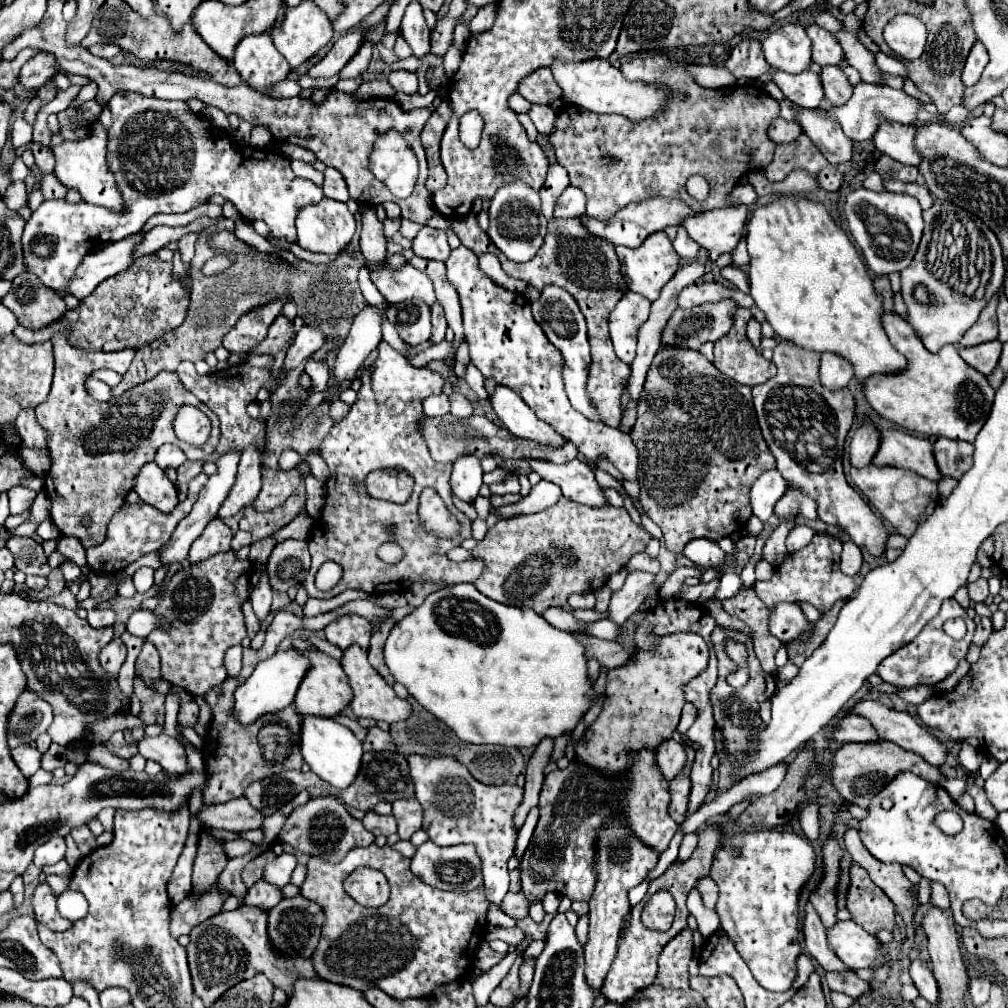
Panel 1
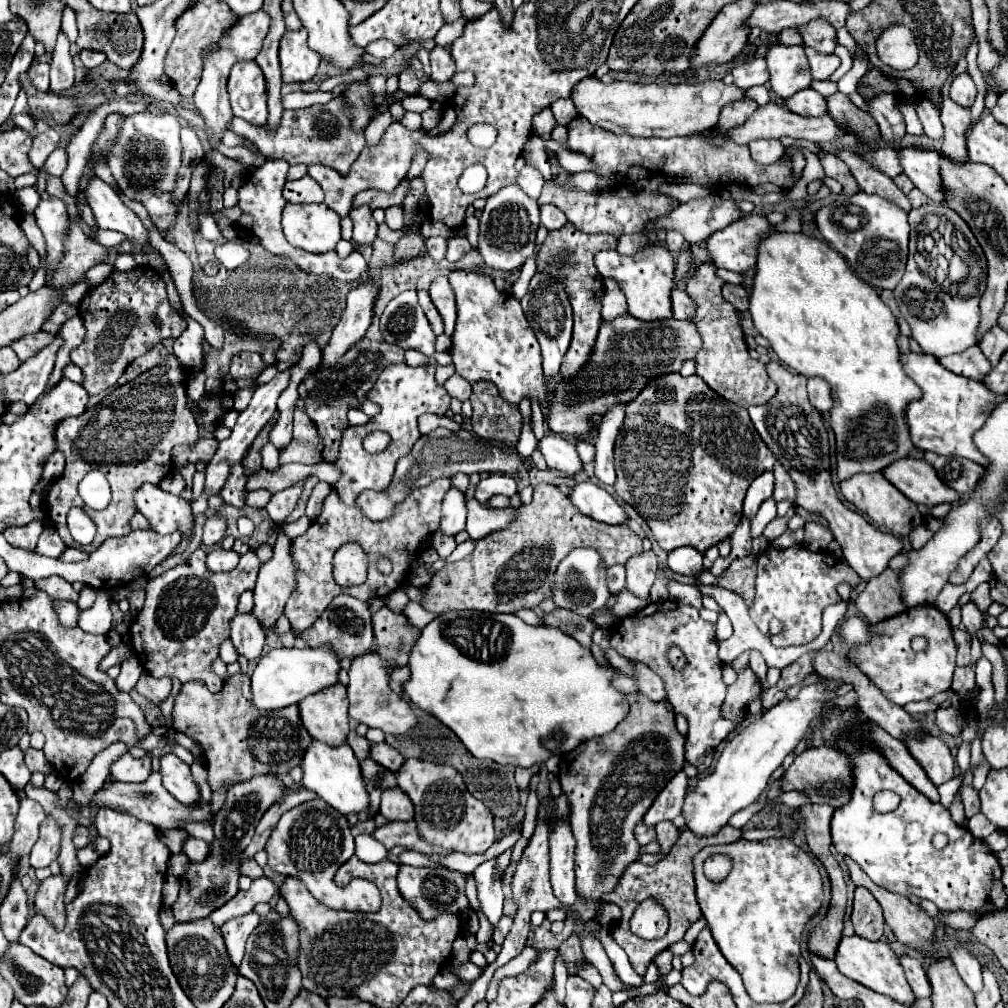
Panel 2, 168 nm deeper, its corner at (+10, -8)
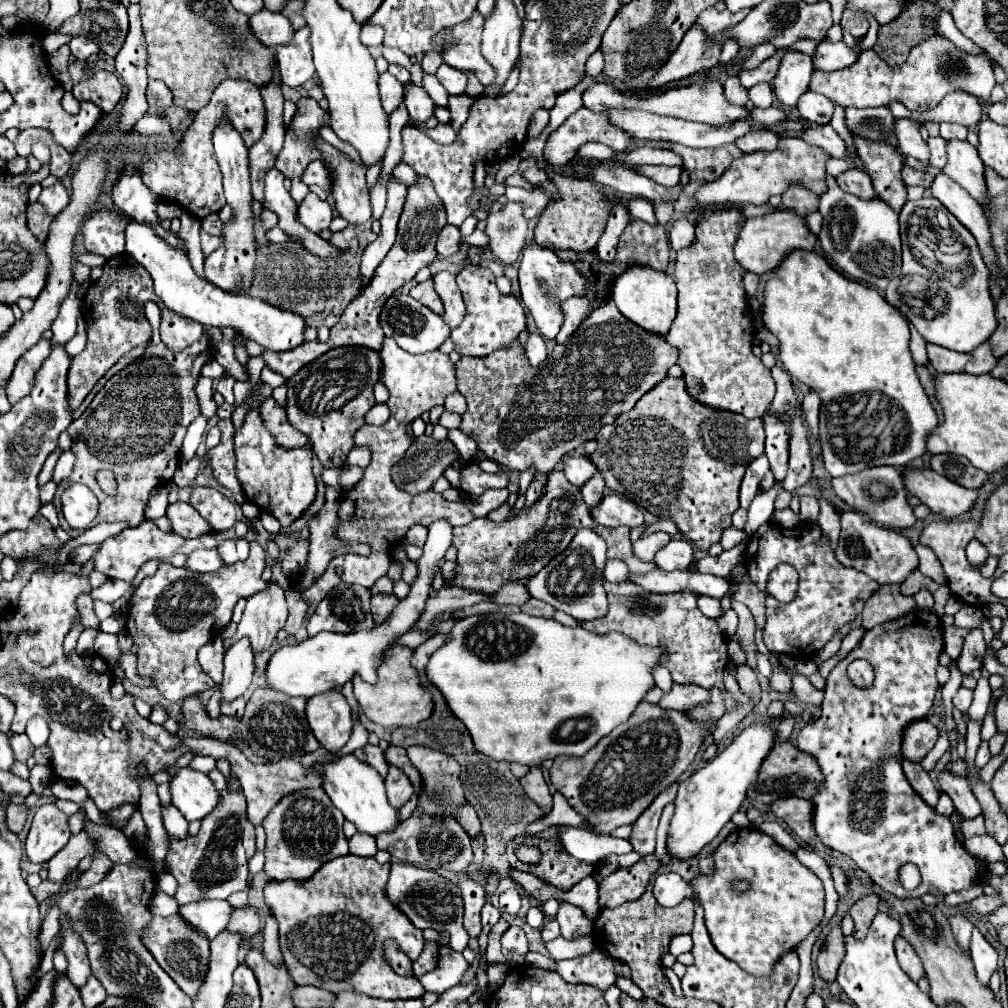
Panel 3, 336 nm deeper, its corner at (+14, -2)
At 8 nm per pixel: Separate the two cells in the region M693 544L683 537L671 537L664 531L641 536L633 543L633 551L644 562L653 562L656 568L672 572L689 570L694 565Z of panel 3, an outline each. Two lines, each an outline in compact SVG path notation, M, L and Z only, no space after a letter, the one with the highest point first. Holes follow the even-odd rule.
M664 531L649 533L648 535L641 536L633 543L633 551L644 562L653 562L656 552L668 545L672 538L670 534L668 535Z
M673 537L668 545L656 552L653 564L667 572L689 570L695 562L692 548L693 544L686 538Z

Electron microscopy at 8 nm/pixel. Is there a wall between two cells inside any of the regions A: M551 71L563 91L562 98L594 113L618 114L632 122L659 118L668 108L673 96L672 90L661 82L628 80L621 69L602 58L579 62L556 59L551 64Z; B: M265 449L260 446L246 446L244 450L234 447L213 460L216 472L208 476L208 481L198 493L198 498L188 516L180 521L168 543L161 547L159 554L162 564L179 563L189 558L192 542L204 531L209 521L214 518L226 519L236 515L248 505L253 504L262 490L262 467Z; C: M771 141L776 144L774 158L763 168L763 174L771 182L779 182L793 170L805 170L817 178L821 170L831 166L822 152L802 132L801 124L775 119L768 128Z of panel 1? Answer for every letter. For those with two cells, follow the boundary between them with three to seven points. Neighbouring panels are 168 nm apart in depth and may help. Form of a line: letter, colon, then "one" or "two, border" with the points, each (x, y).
A: one
B: two, border (243, 450), (238, 459), (234, 482), (229, 493), (218, 507), (216, 516)
C: two, border (803, 132), (790, 142), (776, 144)

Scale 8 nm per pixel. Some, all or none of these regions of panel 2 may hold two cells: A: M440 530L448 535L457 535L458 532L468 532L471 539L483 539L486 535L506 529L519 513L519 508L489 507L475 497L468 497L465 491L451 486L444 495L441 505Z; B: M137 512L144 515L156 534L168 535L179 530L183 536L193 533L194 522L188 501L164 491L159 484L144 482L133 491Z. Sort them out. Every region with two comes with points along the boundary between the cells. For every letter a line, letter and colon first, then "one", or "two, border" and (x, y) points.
A: two, border (466, 494), (466, 511), (465, 528)
B: one

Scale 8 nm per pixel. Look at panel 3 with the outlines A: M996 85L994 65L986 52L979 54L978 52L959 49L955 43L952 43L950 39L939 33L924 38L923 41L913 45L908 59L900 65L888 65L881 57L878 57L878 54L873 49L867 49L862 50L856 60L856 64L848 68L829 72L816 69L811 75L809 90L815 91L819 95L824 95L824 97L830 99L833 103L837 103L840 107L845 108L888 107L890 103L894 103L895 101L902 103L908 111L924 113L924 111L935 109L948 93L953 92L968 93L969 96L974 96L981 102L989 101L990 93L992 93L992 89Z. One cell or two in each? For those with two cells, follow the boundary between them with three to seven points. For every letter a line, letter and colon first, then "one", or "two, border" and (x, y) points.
A: one

